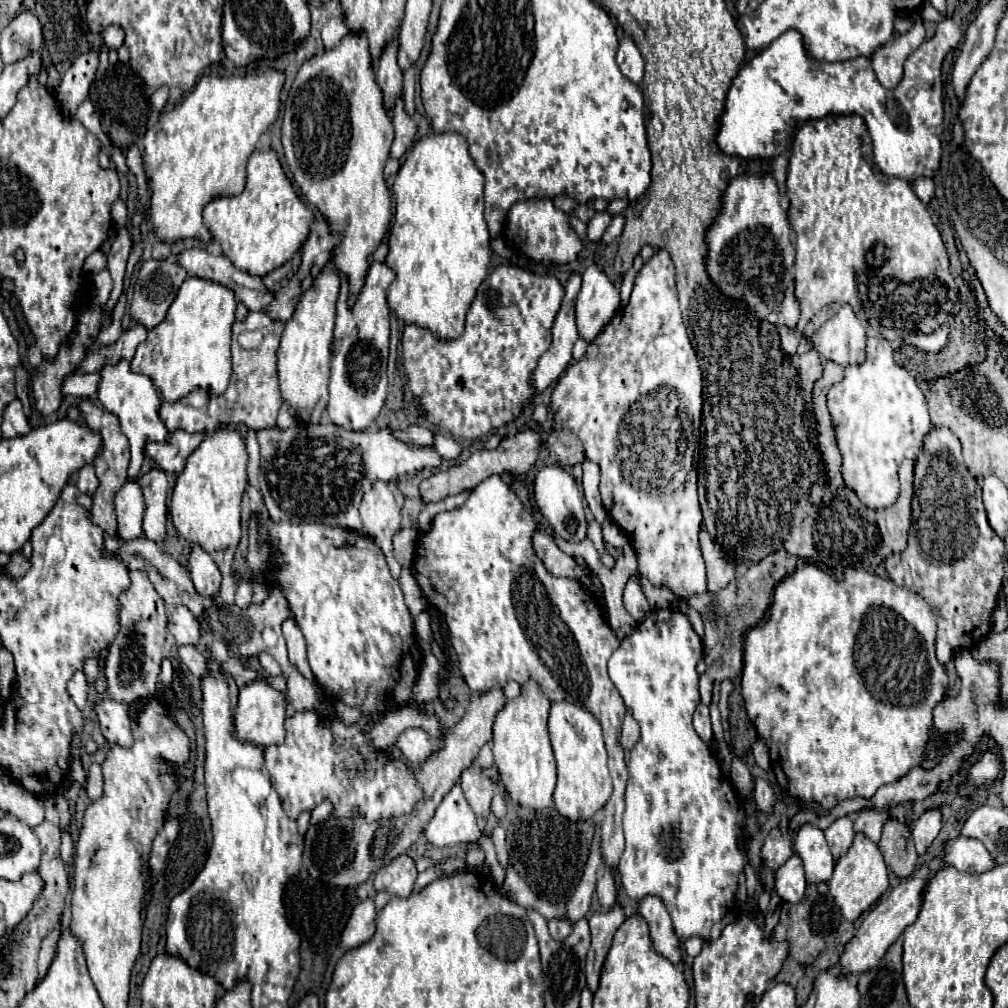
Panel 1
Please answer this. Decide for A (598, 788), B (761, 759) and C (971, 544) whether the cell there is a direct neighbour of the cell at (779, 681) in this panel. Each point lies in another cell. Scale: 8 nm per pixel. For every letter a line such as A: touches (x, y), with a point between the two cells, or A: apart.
A: apart
B: touches (767, 750)
C: touches (932, 614)

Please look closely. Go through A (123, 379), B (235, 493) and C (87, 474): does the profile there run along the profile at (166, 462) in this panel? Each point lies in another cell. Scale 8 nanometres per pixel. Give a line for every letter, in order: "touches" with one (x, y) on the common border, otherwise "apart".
A: touches (156, 442)
B: touches (191, 454)
C: apart

